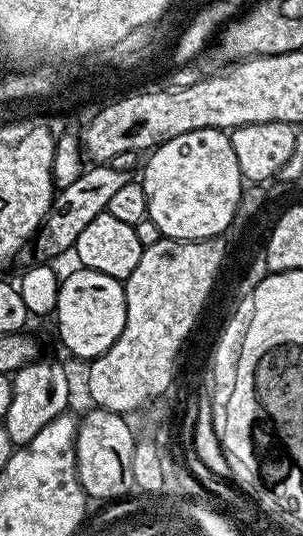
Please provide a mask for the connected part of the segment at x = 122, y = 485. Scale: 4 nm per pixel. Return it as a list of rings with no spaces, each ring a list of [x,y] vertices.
[[[91,409],[87,416],[79,419],[79,432],[75,438],[75,456],[77,457],[77,473],[88,500],[119,499],[133,491],[135,481],[133,477],[133,455],[137,442],[137,435],[131,432],[128,420],[122,415],[102,409]]]

